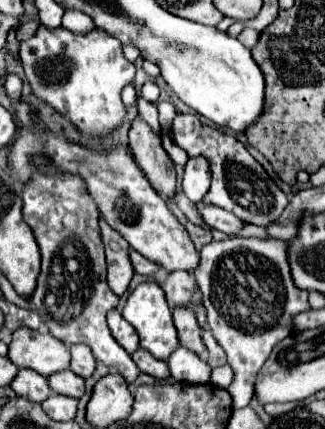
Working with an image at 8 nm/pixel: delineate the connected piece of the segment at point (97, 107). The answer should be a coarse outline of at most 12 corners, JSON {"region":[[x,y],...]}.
{"region":[[40,26],[20,42],[38,98],[80,132],[120,126],[120,40]]}

